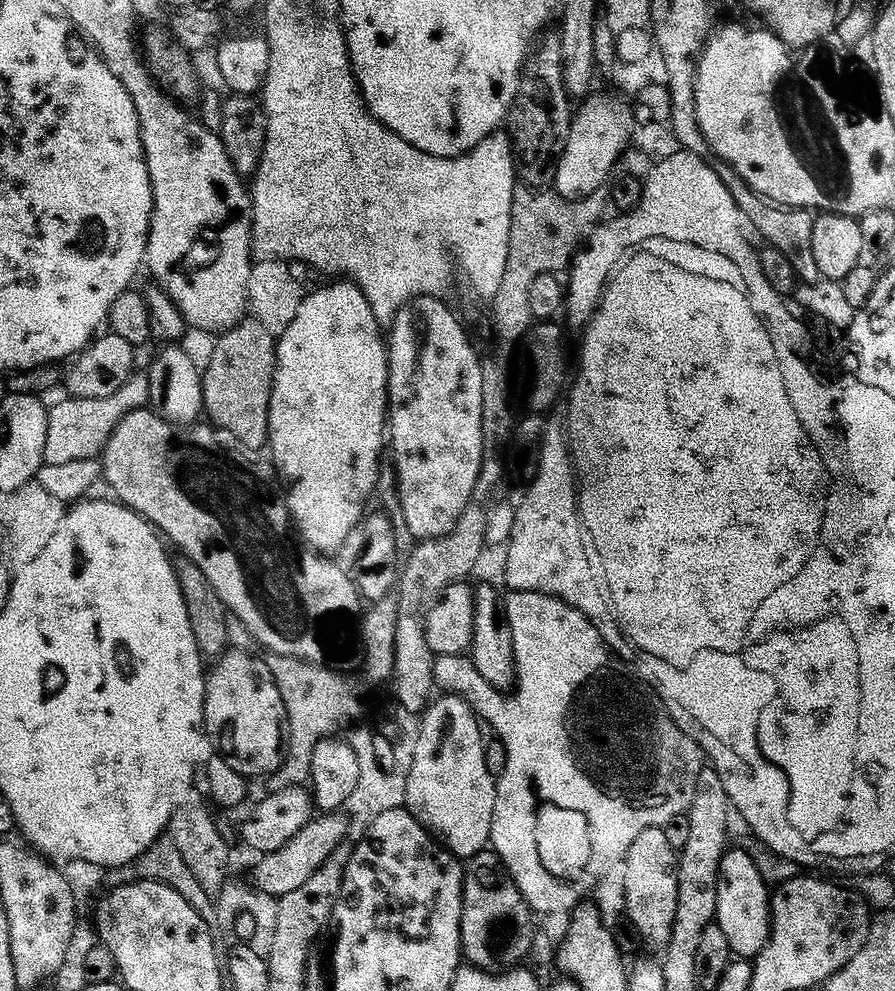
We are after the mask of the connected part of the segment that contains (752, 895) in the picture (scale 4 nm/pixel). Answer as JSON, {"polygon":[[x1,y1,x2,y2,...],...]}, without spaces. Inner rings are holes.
{"polygon":[[730,850,724,853,720,867,716,924,726,934,731,951,740,958,760,956,772,938,770,884,761,874,751,851,746,850,743,856,734,856]]}

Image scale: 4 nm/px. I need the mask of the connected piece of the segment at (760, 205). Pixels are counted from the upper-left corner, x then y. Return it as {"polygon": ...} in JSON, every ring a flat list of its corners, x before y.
{"polygon":[[727,171,723,176,725,184,732,189,732,197,736,200,741,213,746,217,751,227,760,231,782,255,788,259,788,264,801,276,805,285,813,286,821,282,822,277,818,270,818,261,814,258,814,226,816,216,802,210,787,210,782,206,773,206,769,201,747,190,744,184,738,182,733,172]]}

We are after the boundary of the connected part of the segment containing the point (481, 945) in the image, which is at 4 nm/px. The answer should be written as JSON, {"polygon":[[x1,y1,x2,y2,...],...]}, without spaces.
{"polygon":[[488,850,467,861,460,942,471,967,479,968,481,972,500,974,515,969,519,960,532,956,532,943,537,940,538,928,532,925,534,915,524,901,524,895,503,875,500,877,492,872,495,868,498,868,497,857]]}

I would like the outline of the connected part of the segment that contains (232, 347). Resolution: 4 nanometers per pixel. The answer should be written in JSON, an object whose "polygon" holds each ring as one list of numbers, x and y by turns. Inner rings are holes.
{"polygon":[[251,323,219,337,214,358,203,373,204,411,217,429,228,431,237,439,241,449,256,452,269,447,270,398,276,377,278,344,263,326]]}

